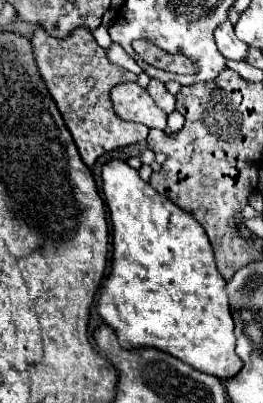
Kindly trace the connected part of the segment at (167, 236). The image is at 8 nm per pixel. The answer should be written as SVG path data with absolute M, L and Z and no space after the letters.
M110 159L102 167L102 193L112 219L112 269L106 277L96 311L110 325L124 349L156 347L180 361L196 367L198 371L230 379L242 369L242 361L234 353L234 321L230 315L226 281L220 277L214 253L202 225L176 207L168 197L142 181L138 171L122 159Z

